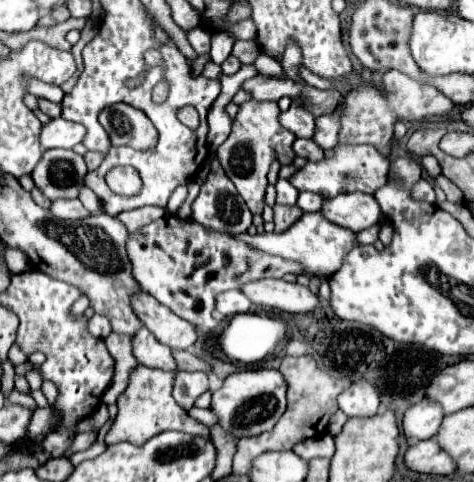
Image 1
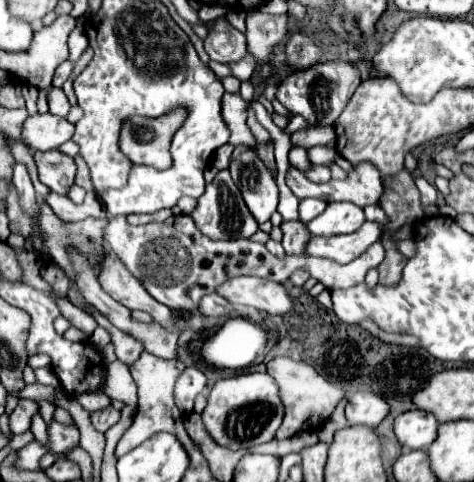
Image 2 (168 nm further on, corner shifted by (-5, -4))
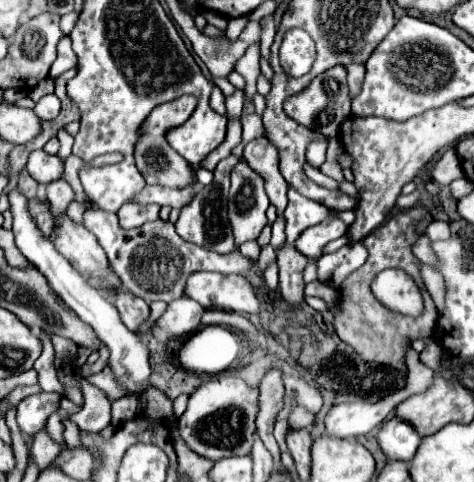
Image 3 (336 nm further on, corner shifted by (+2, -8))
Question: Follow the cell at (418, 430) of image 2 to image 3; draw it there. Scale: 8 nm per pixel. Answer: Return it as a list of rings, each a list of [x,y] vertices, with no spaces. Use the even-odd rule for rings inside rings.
[[[390,418],[378,432],[378,444],[388,460],[410,462],[420,446],[420,434],[400,418]]]

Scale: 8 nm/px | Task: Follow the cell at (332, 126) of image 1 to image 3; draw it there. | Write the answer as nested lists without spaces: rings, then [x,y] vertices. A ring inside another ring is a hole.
[[[256,112],[242,114],[240,120],[242,120],[242,144],[248,144],[250,140],[264,136],[264,126],[262,126],[262,120]]]

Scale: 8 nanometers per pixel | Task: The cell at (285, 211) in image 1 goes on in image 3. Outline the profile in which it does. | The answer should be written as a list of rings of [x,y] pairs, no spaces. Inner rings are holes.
[[[286,244],[282,250],[278,250],[278,268],[280,268],[280,294],[282,298],[292,304],[300,306],[304,302],[304,280],[302,272],[308,260],[300,252],[294,250],[294,246]]]

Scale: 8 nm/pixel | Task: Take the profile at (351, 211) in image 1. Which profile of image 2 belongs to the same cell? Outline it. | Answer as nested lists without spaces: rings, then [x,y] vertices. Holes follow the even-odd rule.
[[[329,202],[325,212],[311,220],[307,228],[315,236],[331,236],[331,234],[351,234],[357,232],[365,224],[363,208],[351,202]]]

